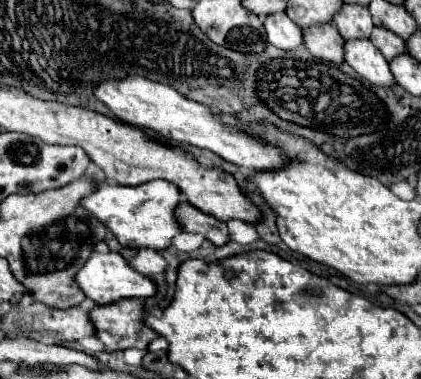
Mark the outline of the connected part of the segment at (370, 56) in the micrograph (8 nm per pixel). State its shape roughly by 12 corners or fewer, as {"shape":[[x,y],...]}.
{"shape":[[346,40],[344,60],[376,86],[394,84],[370,40]]}

